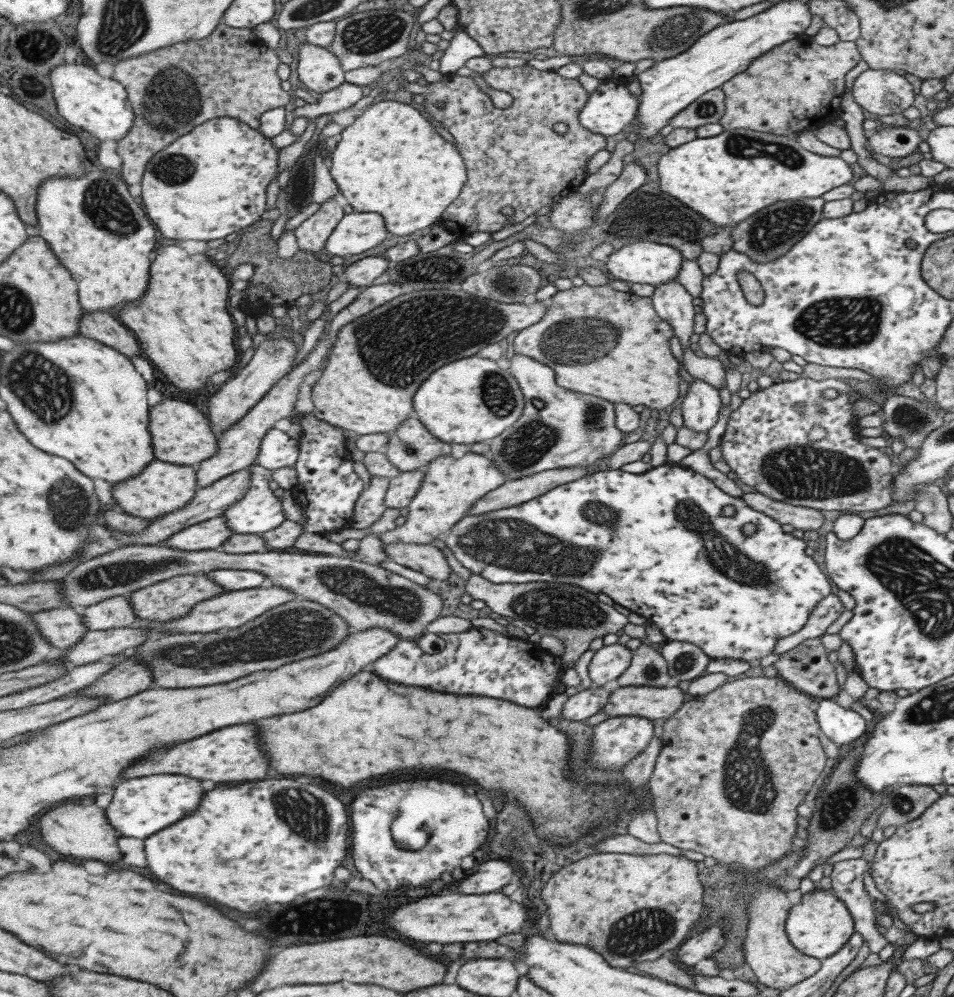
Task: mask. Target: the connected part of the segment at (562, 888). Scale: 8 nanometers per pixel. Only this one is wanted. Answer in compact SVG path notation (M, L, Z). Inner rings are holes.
M595 854L559 868L541 890L549 928L555 940L583 944L605 958L609 966L628 970L638 962L652 961L677 948L689 937L689 928L702 912L702 884L697 866L683 856L670 854Z

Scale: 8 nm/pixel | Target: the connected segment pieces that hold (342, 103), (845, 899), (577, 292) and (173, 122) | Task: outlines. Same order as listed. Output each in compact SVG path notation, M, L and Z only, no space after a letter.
M343 81L339 86L317 96L317 103L306 103L295 107L293 116L315 119L321 114L333 114L350 108L361 98L361 87Z
M861 859L841 860L832 864L829 875L833 894L847 907L852 916L854 931L867 941L869 952L877 953L887 941L875 929L874 905L863 887L863 871L867 861Z
M583 284L578 288L573 286L563 292L557 291L546 302L543 316L535 324L520 330L512 344L515 354L543 363L555 371L557 386L565 386L565 390L575 391L577 394L599 396L613 404L641 404L649 410L664 409L679 398L679 361L673 357L669 346L672 328L657 316L650 298L619 292L608 285Z
M217 25L209 36L201 40L187 40L149 52L143 58L132 56L115 64L112 78L125 85L127 100L133 111L133 124L125 138L118 142L118 153L123 161L121 176L125 182L139 184L143 168L155 153L187 134L194 126L215 117L236 118L258 131L259 119L263 112L285 106L287 91L279 87L280 80L275 73L280 63L276 52L269 50L257 39L251 28L231 28Z

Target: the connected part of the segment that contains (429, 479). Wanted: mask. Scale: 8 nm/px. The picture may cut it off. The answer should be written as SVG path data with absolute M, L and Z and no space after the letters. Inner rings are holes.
M465 453L459 459L449 455L440 456L425 466L420 487L415 497L407 504L407 515L400 526L376 535L382 544L411 542L432 544L438 534L449 530L472 508L473 503L483 498L490 490L495 490L506 480L505 475L484 455Z

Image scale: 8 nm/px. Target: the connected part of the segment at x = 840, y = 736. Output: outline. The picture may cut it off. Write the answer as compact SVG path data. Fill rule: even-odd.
M821 699L814 712L820 733L837 746L849 744L865 731L865 719L850 708L841 708L833 699Z

